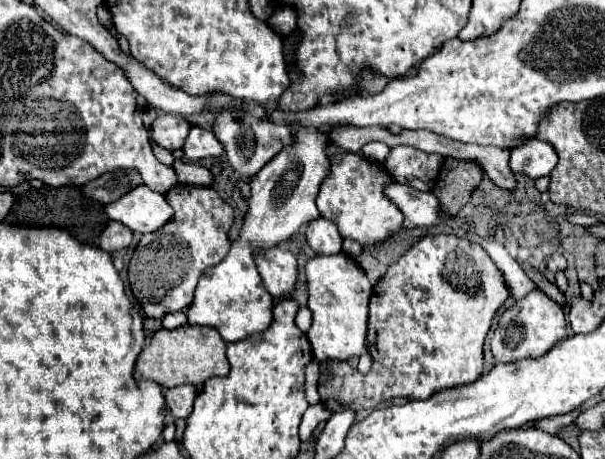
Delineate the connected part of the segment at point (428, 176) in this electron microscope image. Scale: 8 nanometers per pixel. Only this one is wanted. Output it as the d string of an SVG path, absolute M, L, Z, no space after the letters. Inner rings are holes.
M398 145L390 149L384 167L396 183L406 183L418 191L430 191L442 161L442 155L430 155L410 145Z

